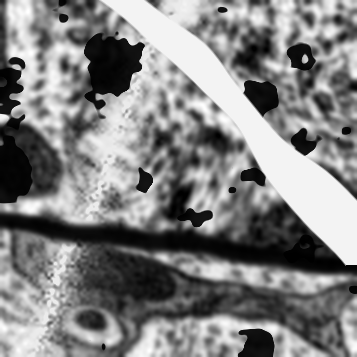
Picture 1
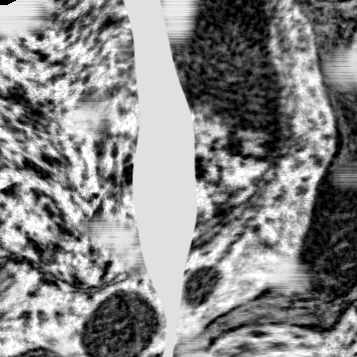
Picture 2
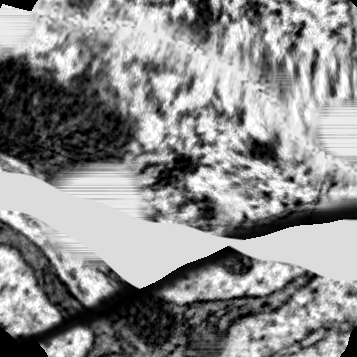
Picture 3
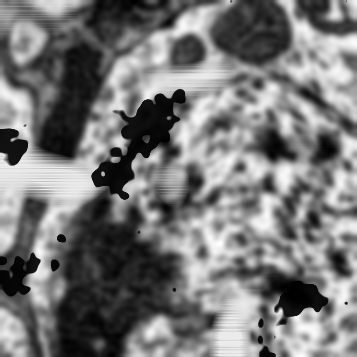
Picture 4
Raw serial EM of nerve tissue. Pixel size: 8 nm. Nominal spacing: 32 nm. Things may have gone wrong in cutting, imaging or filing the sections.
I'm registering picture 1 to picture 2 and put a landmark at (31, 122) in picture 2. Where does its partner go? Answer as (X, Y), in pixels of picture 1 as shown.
(244, 52)

